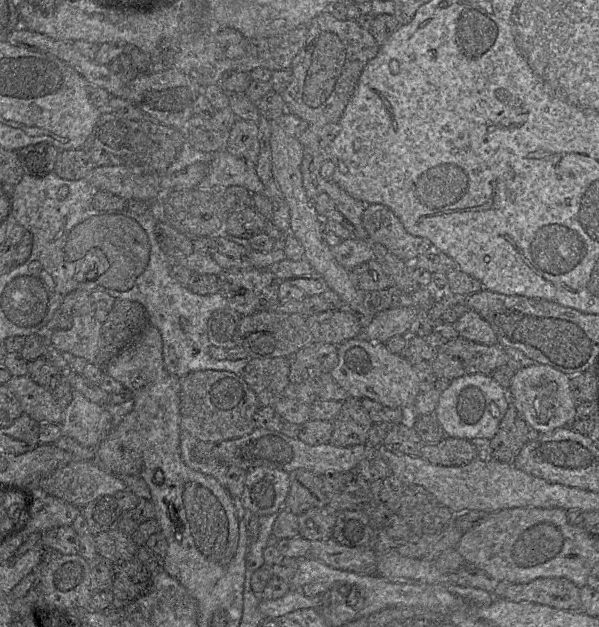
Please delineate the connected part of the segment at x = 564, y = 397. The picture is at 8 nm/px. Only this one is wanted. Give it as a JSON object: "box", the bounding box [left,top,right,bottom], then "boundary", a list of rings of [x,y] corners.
{"box":[508,364,577,434],"boundary":[[[534,364],[515,371],[508,389],[510,405],[514,406],[528,426],[540,434],[570,426],[577,402],[570,391],[570,376],[544,364]]]}

